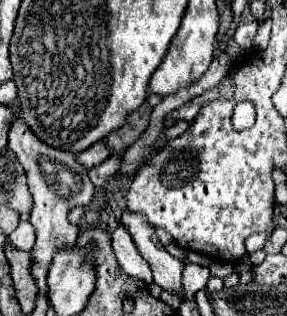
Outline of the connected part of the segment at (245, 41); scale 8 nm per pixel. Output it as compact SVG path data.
M256 21L242 23L242 25L238 25L238 29L234 33L234 41L240 45L240 49L250 49L256 31L258 31L258 23Z

